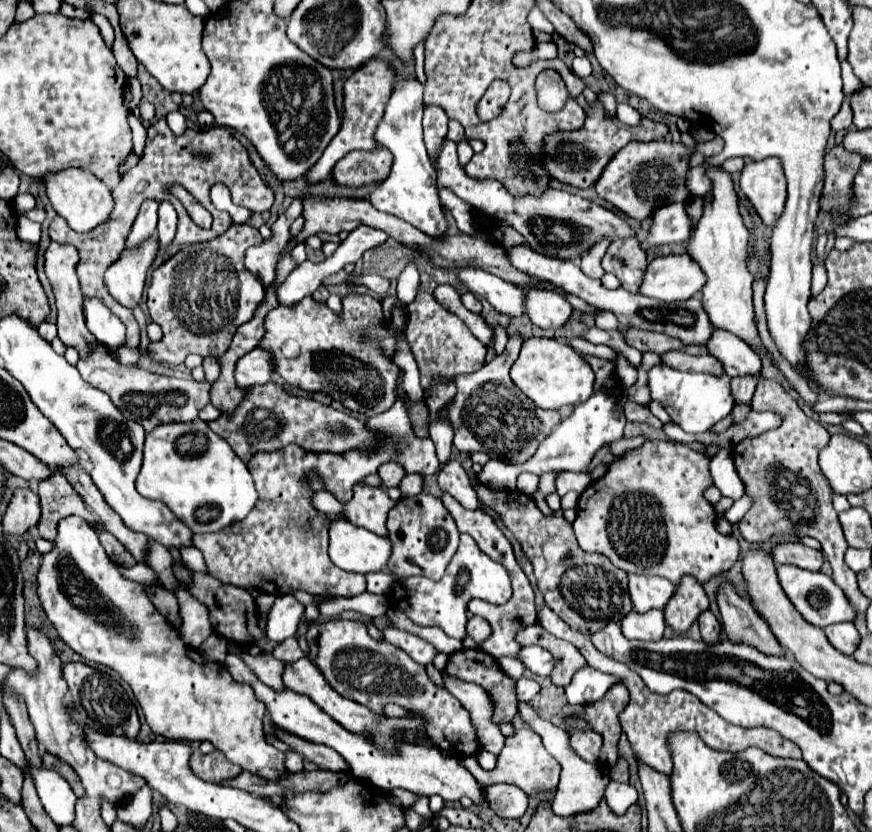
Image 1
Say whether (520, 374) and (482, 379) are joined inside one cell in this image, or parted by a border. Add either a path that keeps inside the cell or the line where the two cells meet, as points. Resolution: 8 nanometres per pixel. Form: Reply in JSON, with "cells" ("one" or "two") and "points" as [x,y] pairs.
{"cells":"two","points":[[524,340],[519,357],[515,360],[510,371],[511,380],[539,408],[561,411]]}

